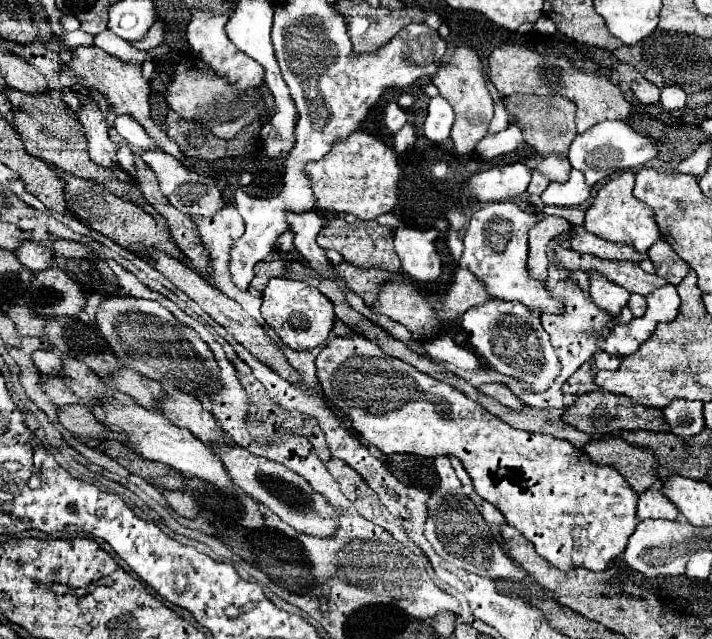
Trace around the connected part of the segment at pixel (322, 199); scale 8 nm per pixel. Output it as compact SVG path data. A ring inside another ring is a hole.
M354 133L346 141L338 141L338 145L334 145L322 161L306 165L306 173L310 173L316 207L320 211L354 213L356 217L368 221L394 211L398 203L400 167L396 153L368 133Z

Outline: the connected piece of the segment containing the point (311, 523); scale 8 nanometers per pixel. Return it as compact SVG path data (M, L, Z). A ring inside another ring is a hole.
M222 447L222 449L214 449L214 451L226 465L232 481L240 489L244 489L252 499L256 499L258 503L272 509L284 523L288 523L296 531L300 531L304 535L312 535L312 537L328 539L328 537L336 535L336 529L338 529L336 509L330 505L330 501L324 495L316 493L304 477L290 471L282 463L274 463L274 461L268 461L266 457L252 455L248 449L242 449L242 447Z

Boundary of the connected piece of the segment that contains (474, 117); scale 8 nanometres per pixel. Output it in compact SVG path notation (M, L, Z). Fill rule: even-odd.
M458 47L450 61L440 63L436 75L432 75L432 83L438 87L440 95L452 105L456 113L456 121L452 125L450 139L454 143L454 153L468 155L474 151L476 143L488 133L488 123L492 119L492 97L486 87L486 77L482 71L480 57L470 47Z

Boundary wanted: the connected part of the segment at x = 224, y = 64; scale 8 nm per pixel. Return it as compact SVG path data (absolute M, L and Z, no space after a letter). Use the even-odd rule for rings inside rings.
M194 7L192 9L192 19L188 23L188 43L192 47L194 53L198 53L214 71L218 71L218 75L226 75L232 83L236 83L236 87L240 91L250 89L250 87L258 87L260 83L264 83L264 69L262 65L258 65L252 57L248 57L246 53L242 53L228 37L224 31L228 17L226 15L214 15L214 13L204 13L202 7Z

